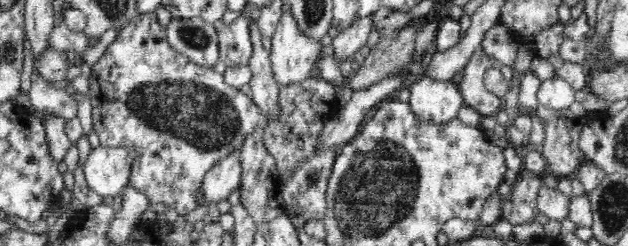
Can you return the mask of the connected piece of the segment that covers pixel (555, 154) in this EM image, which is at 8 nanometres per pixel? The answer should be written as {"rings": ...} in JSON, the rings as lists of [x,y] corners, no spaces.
{"rings":[[[538,103],[536,118],[544,129],[544,140],[539,151],[548,162],[552,174],[558,178],[568,177],[581,164],[579,132],[584,117],[575,116],[567,110],[550,108]]]}

